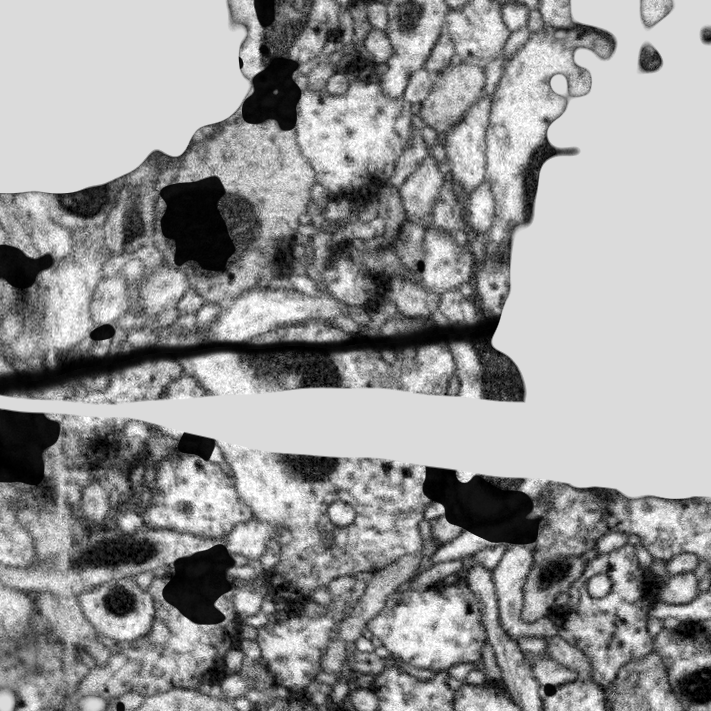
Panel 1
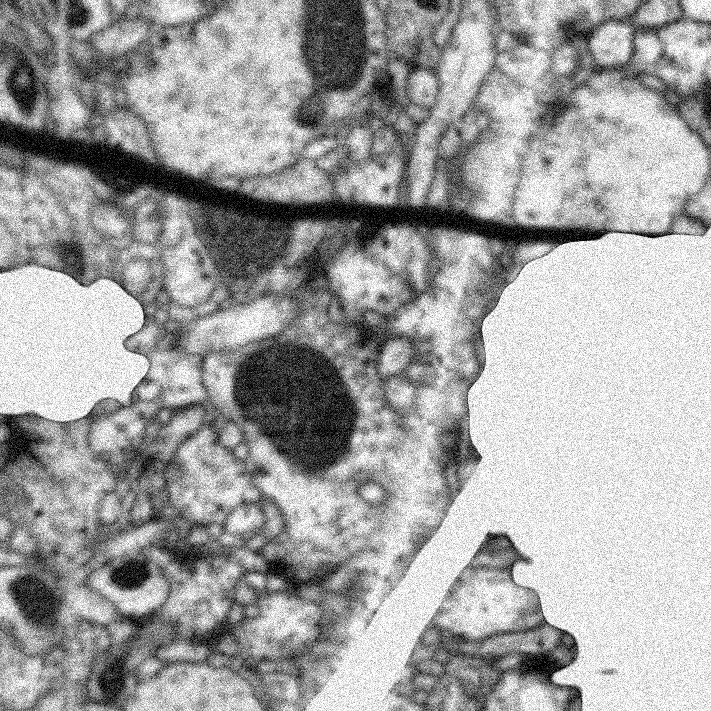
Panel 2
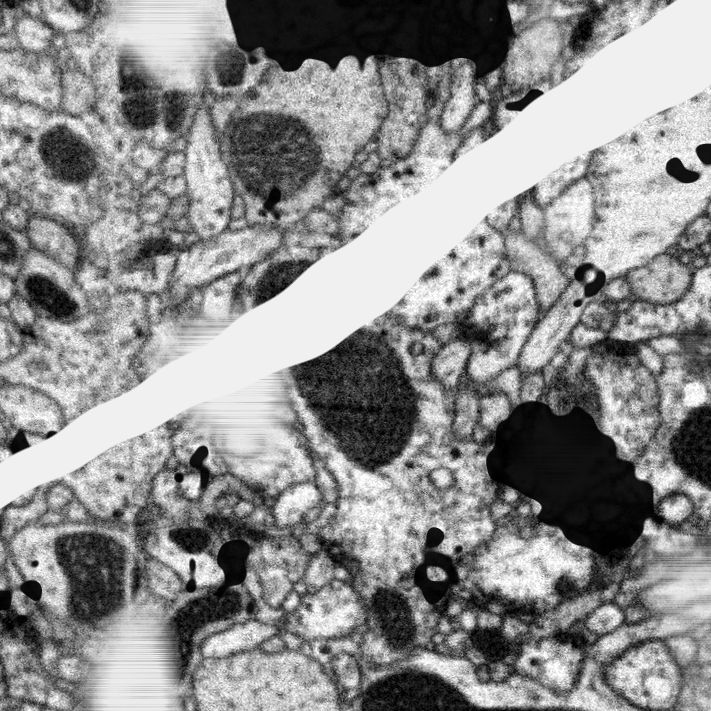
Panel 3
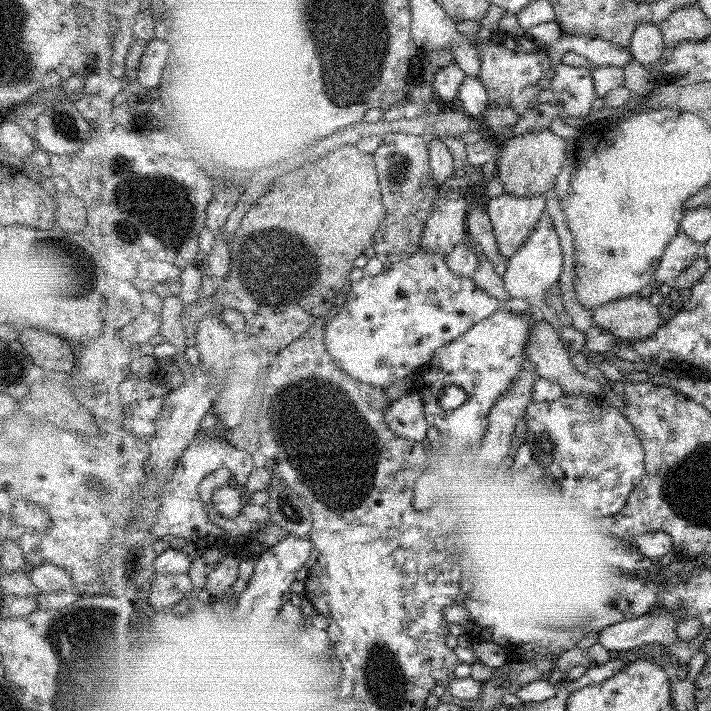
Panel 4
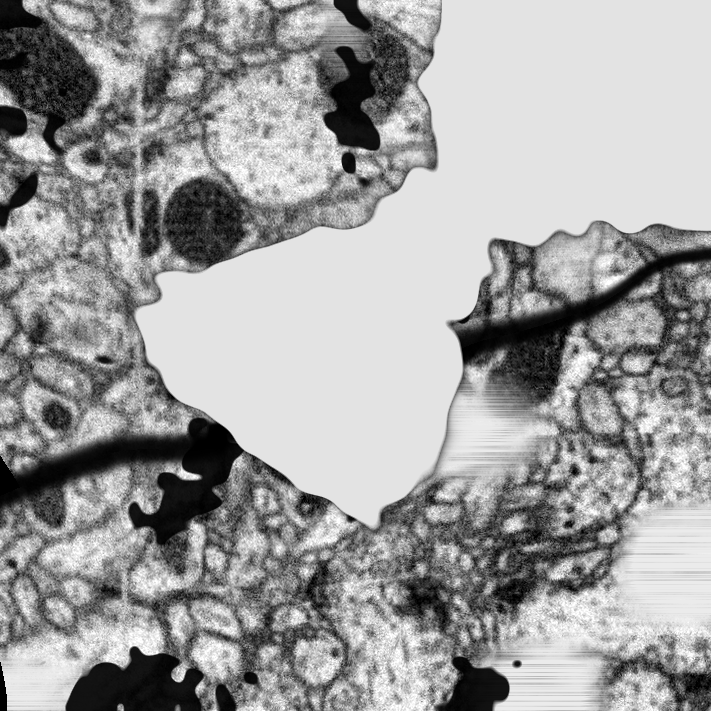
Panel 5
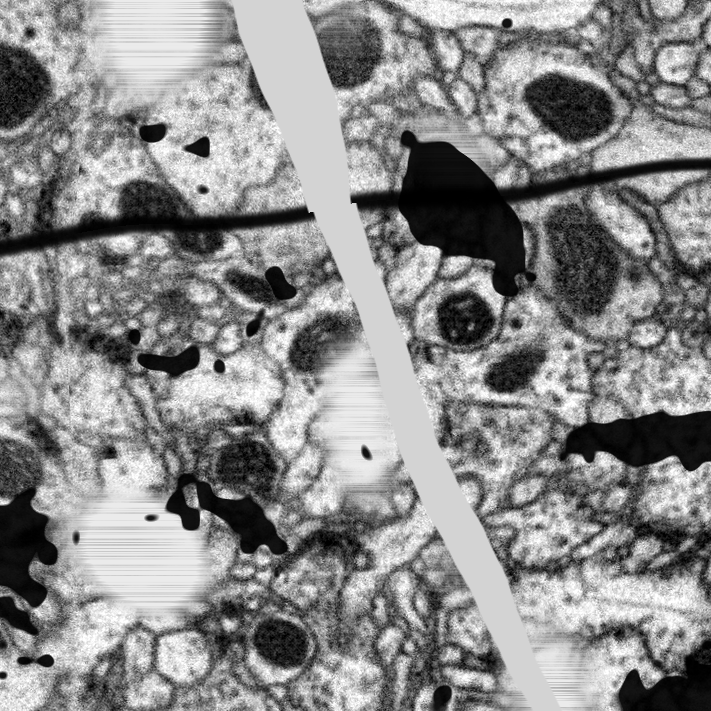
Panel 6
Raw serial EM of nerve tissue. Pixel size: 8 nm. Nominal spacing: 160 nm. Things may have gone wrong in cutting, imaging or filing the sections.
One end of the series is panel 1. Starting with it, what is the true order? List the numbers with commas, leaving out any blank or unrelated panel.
1, 2, 3, 4, 5, 6

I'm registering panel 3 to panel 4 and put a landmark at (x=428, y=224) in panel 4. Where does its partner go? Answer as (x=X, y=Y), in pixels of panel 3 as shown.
(x=433, y=128)

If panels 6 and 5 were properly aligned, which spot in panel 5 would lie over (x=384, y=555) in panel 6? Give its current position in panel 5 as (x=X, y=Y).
(x=427, y=561)

